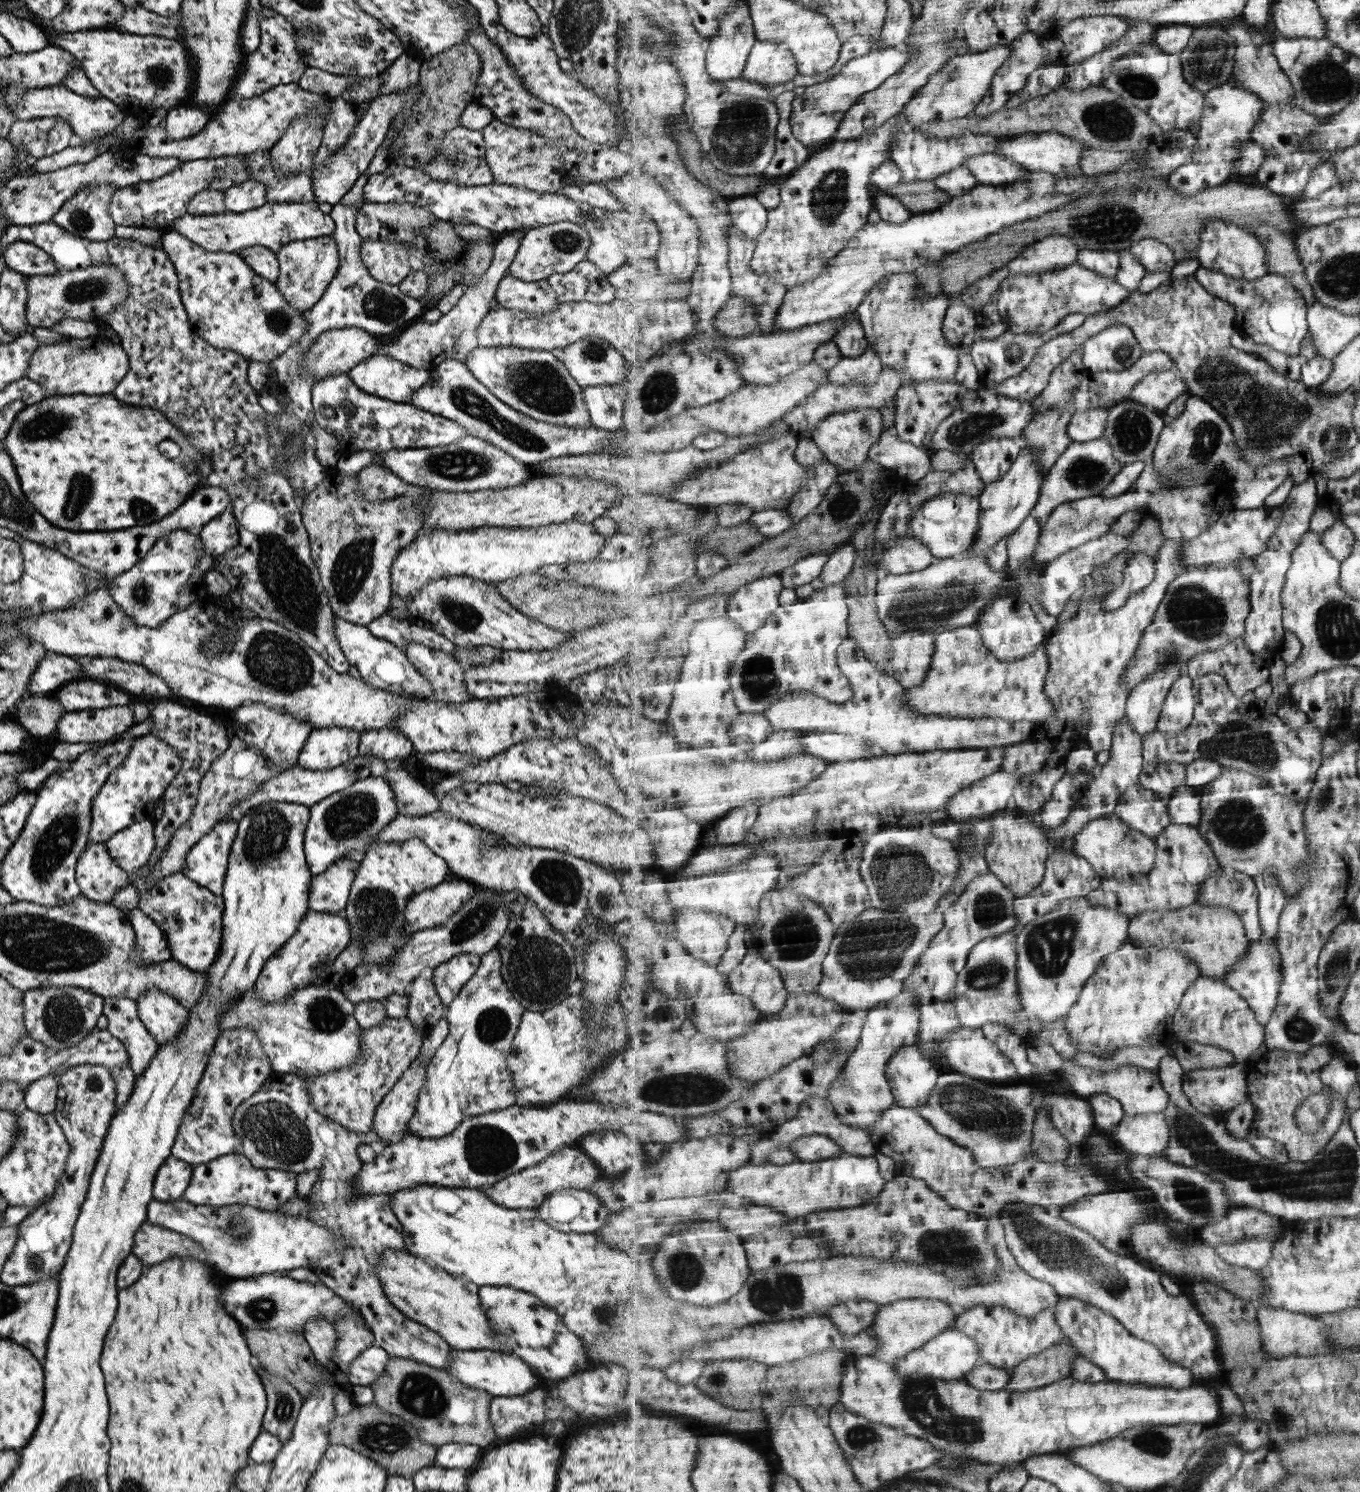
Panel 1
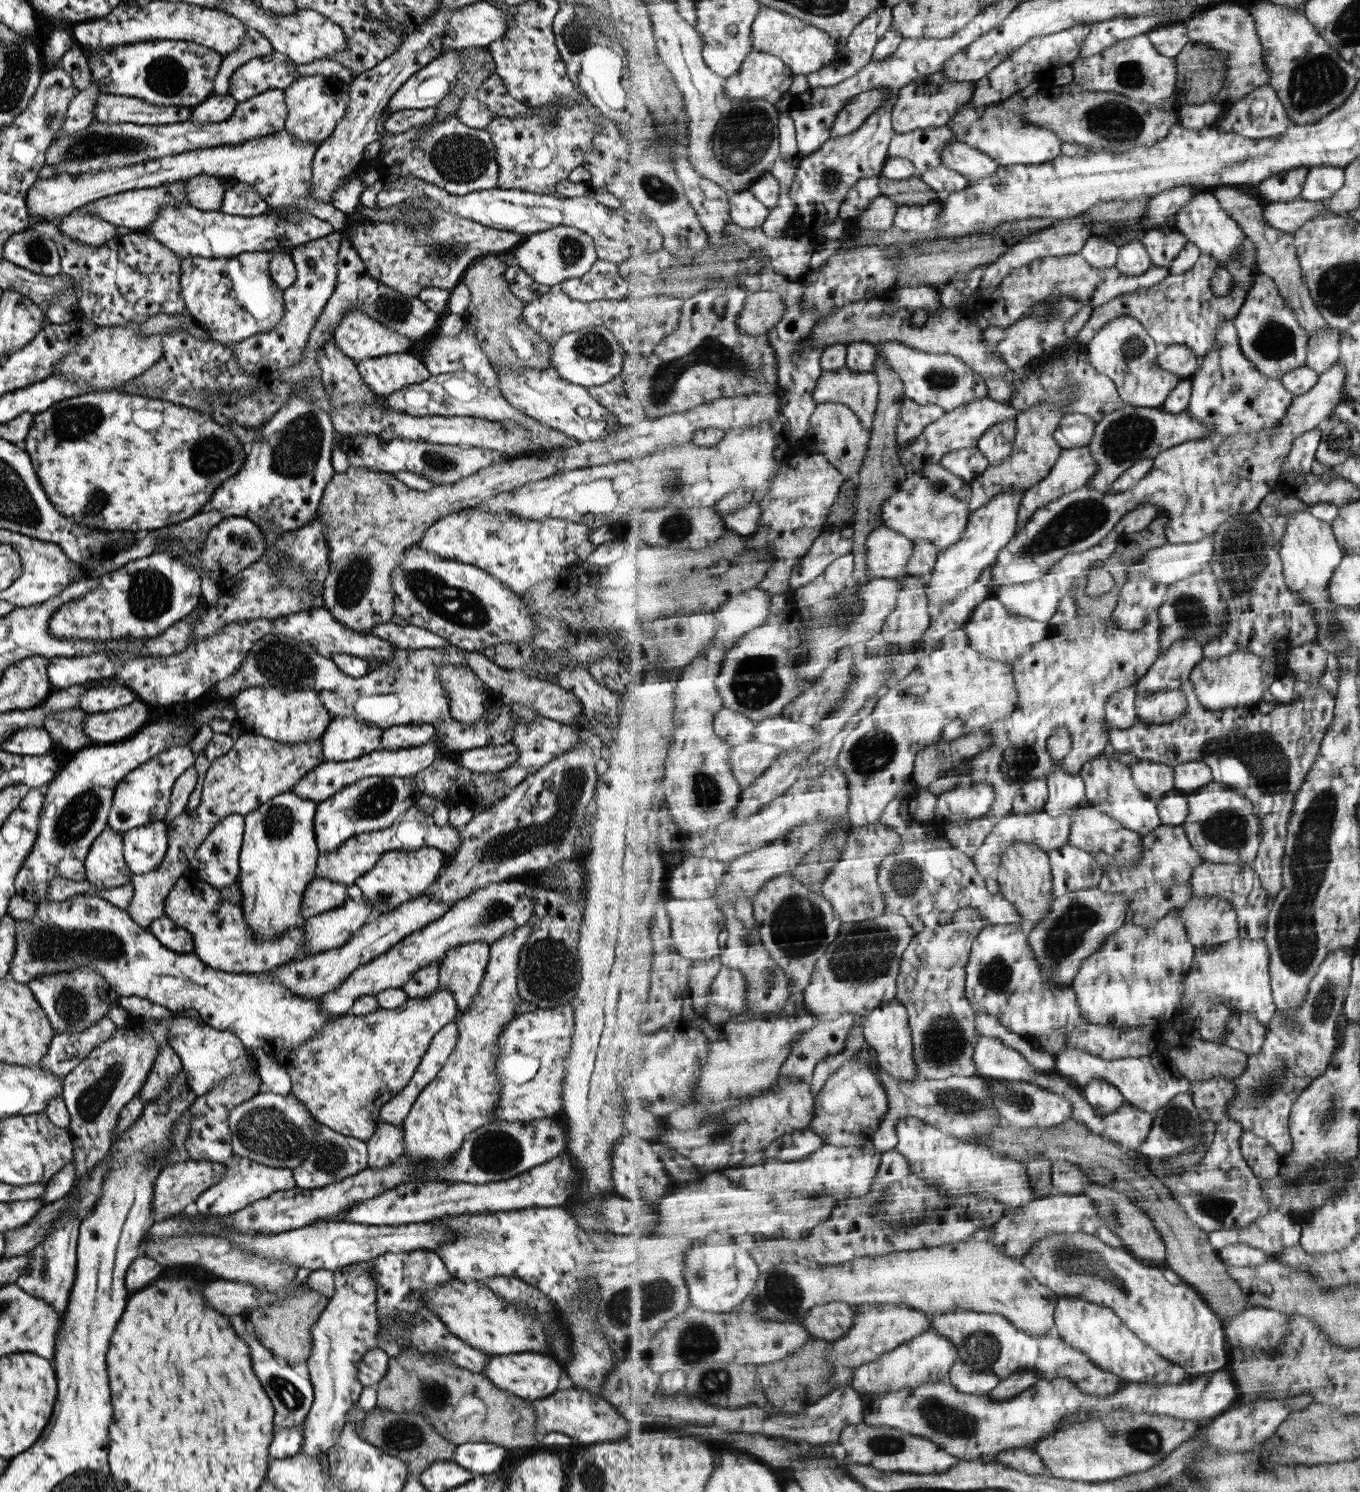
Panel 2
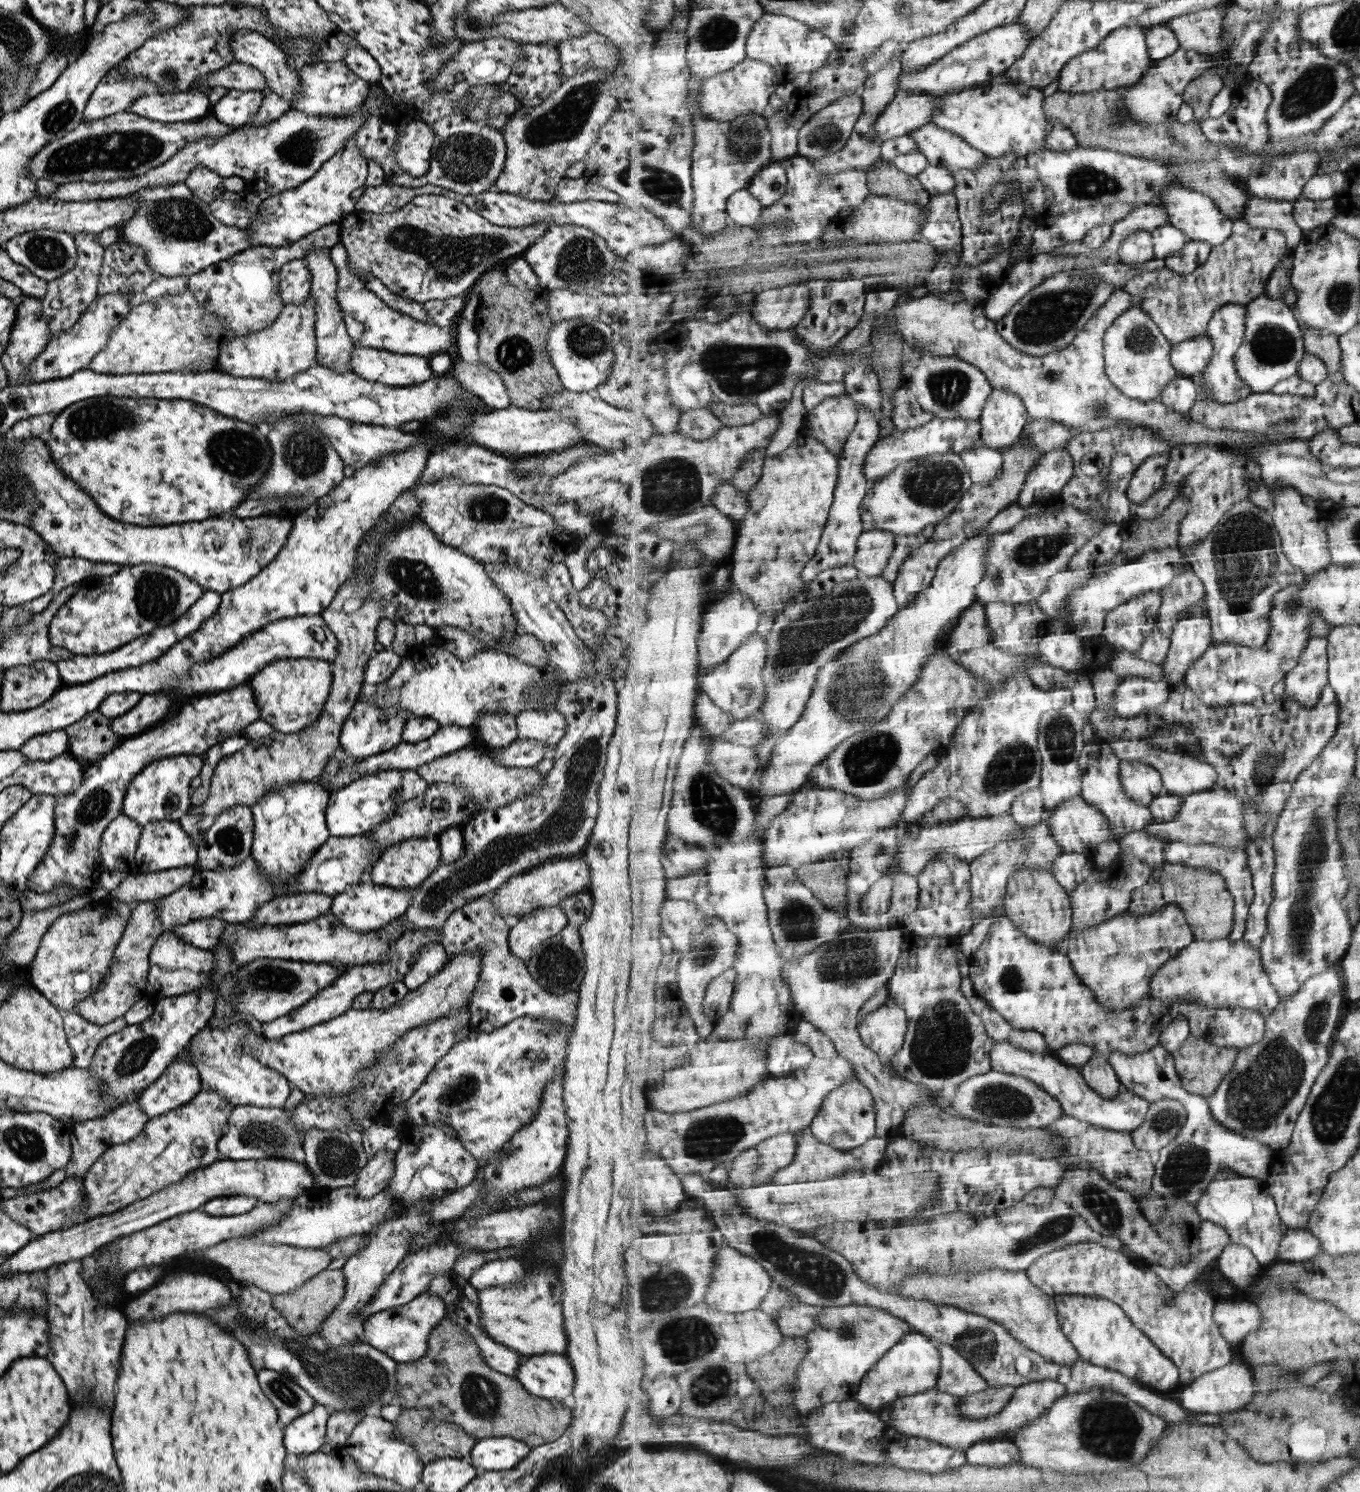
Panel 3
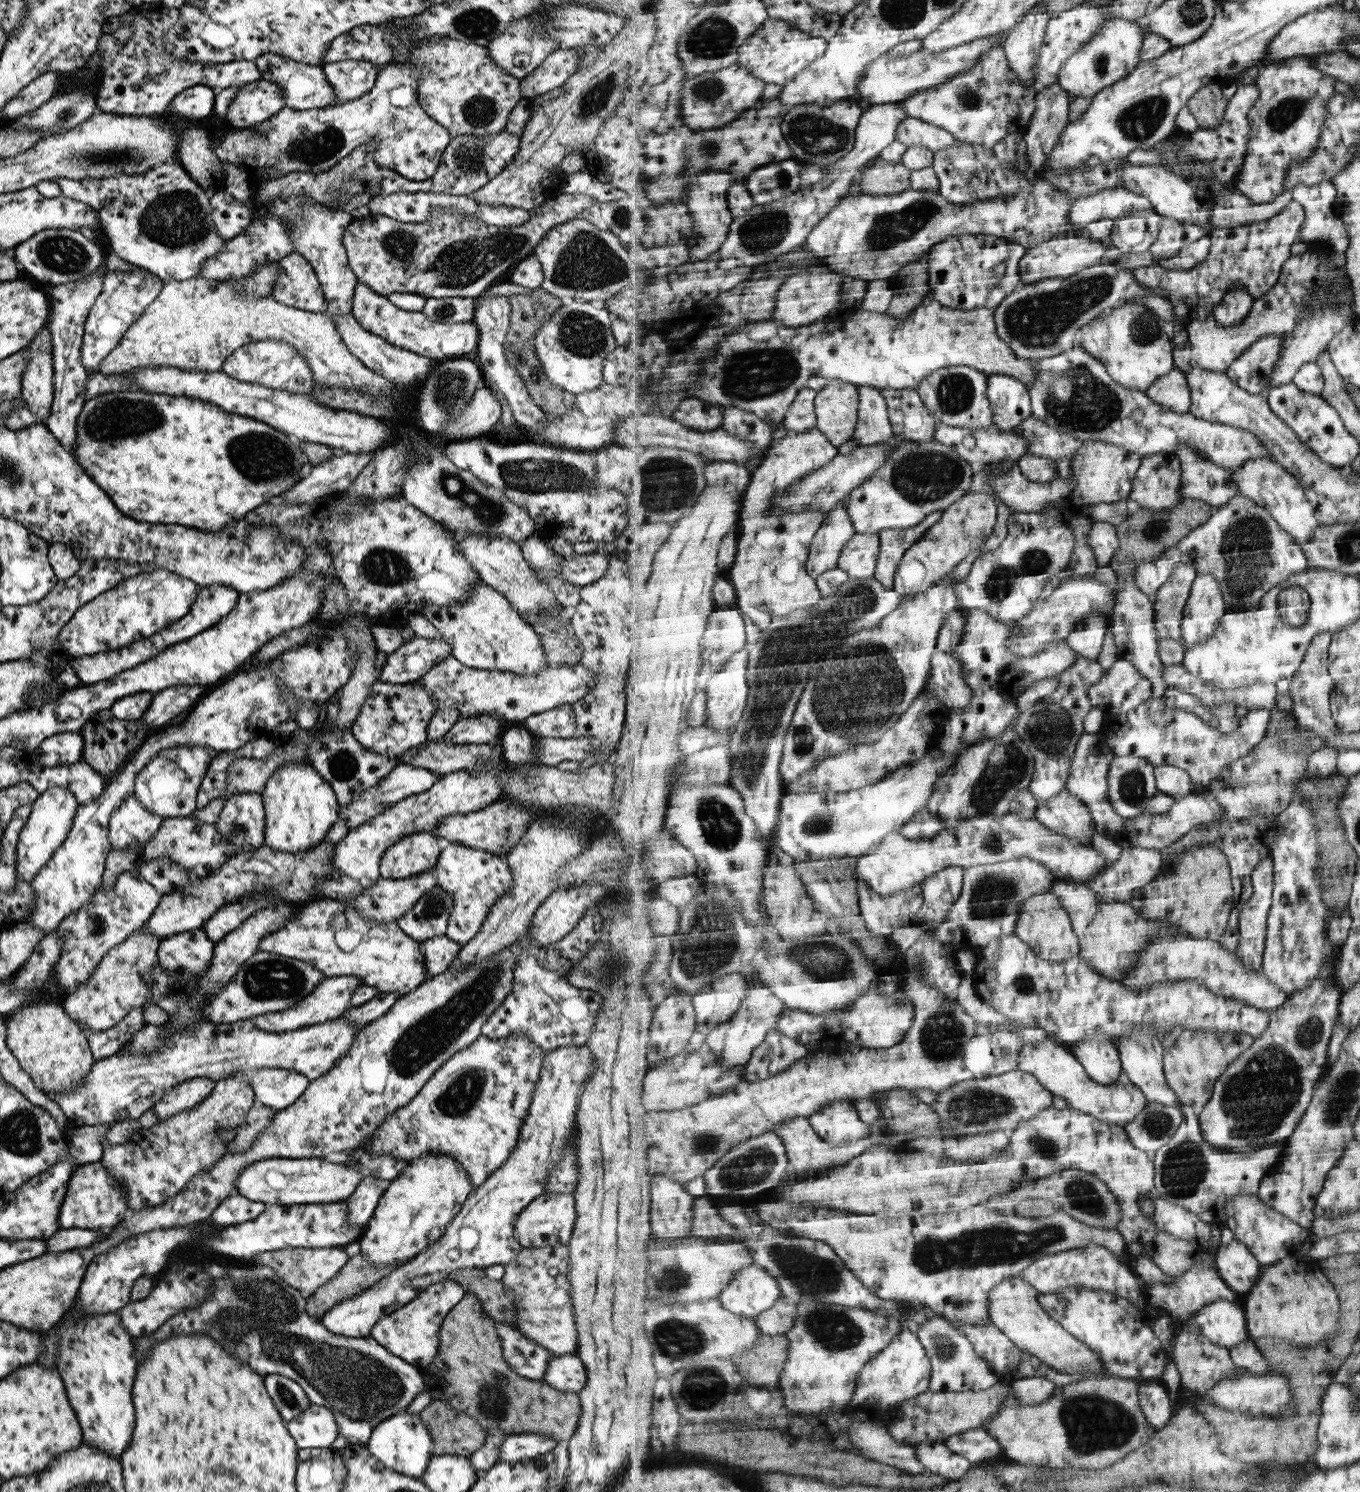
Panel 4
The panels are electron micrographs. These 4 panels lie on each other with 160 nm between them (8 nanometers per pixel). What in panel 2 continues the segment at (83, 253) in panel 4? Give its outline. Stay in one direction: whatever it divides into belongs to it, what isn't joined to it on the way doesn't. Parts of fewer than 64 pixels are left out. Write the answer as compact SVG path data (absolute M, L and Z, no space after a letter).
M34 230L12 234L3 245L2 258L43 276L55 276L60 272L60 258L54 240Z

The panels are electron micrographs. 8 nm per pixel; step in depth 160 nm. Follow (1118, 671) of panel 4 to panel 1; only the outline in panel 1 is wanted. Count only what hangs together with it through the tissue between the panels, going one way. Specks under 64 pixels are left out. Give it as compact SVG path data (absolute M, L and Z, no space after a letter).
M1185 673L1176 680L1166 696L1158 730L1171 735L1185 730L1194 719L1196 704L1194 679Z

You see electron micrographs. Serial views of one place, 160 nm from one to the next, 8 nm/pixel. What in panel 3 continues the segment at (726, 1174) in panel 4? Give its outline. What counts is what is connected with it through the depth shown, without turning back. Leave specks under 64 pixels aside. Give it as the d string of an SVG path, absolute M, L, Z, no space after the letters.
M784 1133L746 1150L729 1162L730 1182L727 1187L747 1188L771 1183L778 1170L792 1163L797 1149L797 1135Z

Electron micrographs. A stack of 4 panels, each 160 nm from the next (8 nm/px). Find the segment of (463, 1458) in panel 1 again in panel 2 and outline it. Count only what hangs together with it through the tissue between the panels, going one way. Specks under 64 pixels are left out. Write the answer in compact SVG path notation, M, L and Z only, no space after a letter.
M464 1442L455 1445L451 1461L475 1475L491 1474L503 1467L507 1448L490 1442Z

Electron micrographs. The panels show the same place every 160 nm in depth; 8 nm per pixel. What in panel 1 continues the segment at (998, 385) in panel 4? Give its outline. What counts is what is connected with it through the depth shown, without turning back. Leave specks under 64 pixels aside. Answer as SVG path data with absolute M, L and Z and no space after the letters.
M995 438L981 444L971 454L986 484L997 483L1019 458L1023 445L1019 439Z

